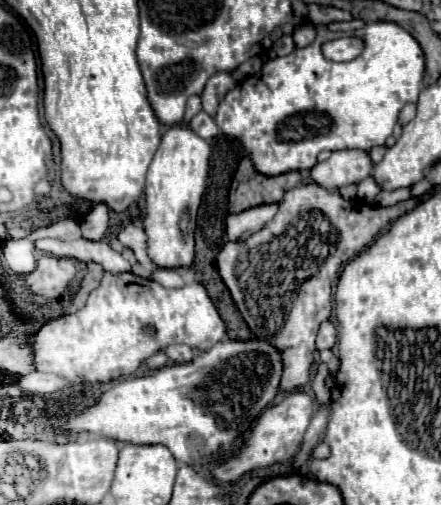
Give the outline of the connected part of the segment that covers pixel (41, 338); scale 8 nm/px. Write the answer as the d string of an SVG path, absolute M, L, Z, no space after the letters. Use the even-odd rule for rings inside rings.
M106 273L82 309L78 309L74 315L64 315L42 325L34 343L34 363L38 371L58 373L78 383L112 381L122 375L132 375L150 355L166 345L184 343L192 349L208 351L214 343L224 341L226 337L226 323L222 321L202 283L188 281L184 287L166 289L156 281L138 277L134 273Z

